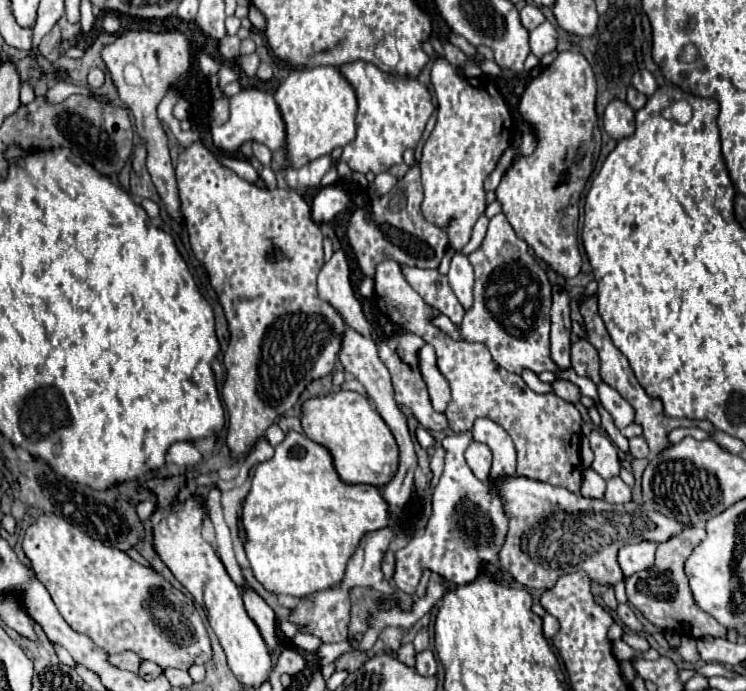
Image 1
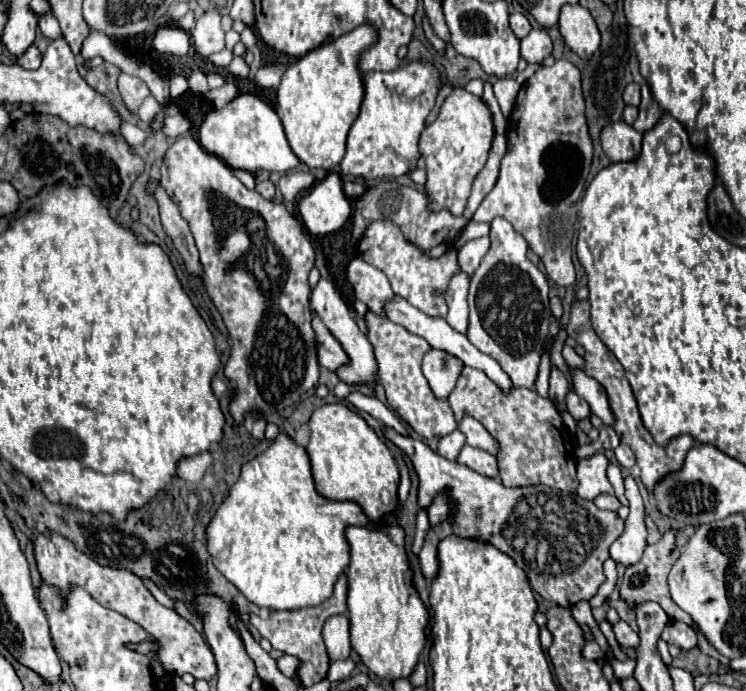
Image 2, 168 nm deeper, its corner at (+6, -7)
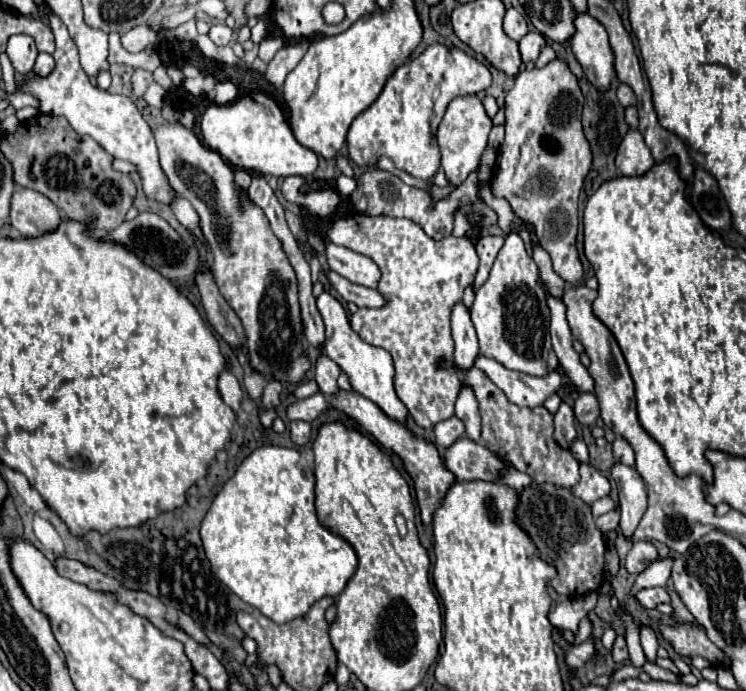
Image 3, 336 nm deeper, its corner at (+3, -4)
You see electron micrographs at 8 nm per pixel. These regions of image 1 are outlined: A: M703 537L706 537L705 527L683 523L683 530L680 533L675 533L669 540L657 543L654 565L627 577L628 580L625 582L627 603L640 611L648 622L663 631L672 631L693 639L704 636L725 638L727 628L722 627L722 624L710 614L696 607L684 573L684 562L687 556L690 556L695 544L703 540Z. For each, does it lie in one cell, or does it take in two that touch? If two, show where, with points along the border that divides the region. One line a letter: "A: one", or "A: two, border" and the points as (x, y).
A: one

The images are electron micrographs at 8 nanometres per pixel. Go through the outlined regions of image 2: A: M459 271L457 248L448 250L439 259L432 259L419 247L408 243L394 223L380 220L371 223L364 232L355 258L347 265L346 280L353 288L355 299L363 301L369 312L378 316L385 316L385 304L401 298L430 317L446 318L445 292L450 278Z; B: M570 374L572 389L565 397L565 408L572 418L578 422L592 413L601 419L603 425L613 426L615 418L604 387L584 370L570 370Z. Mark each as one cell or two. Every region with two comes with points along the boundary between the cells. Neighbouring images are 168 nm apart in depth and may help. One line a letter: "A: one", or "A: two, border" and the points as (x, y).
A: two, border (356, 255), (376, 266), (385, 275), (391, 290), (397, 297)
B: two, border (572, 388), (587, 404), (591, 412)

